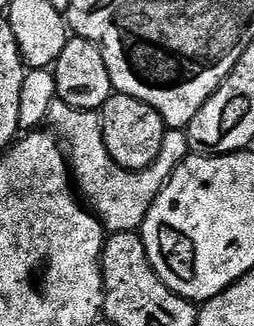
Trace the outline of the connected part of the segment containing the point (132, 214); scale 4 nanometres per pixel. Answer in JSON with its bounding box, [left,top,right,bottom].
[50,102,176,233]

